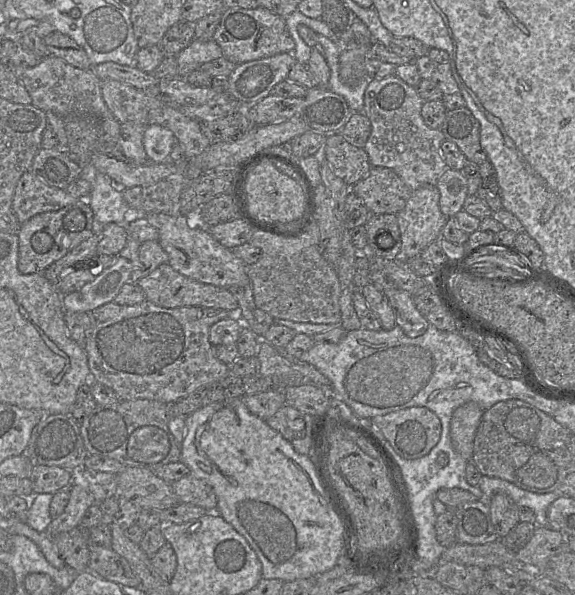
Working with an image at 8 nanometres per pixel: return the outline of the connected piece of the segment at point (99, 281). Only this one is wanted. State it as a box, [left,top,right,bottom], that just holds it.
[62,233,141,312]

